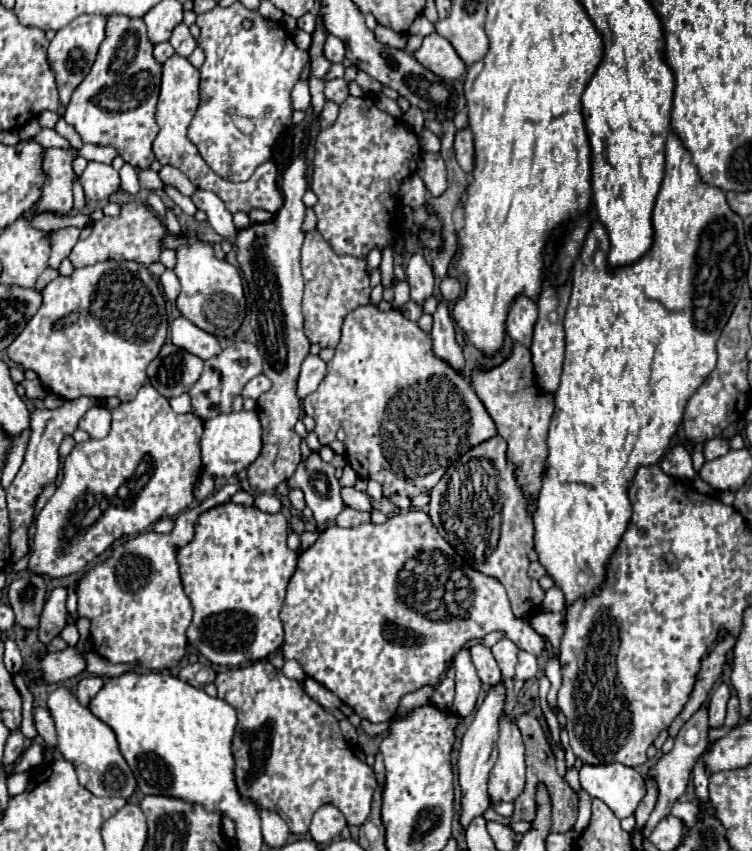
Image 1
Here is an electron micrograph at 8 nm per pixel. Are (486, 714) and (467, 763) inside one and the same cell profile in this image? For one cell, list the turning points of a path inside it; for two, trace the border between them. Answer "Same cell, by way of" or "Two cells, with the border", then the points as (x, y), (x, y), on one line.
Same cell, by way of (484, 732), (472, 755)

